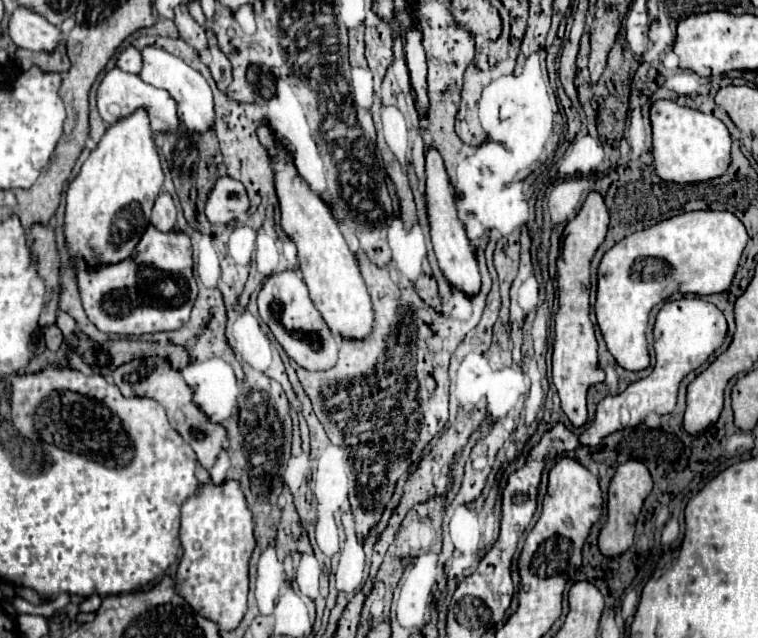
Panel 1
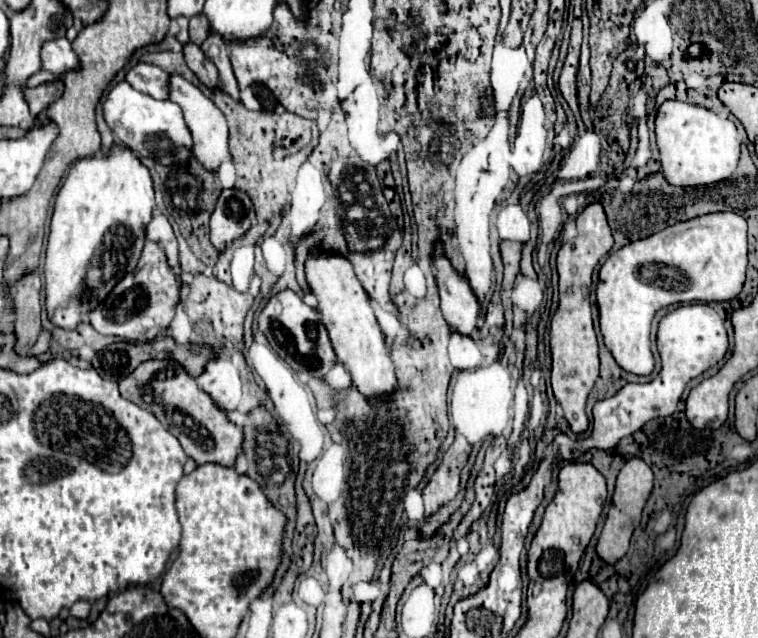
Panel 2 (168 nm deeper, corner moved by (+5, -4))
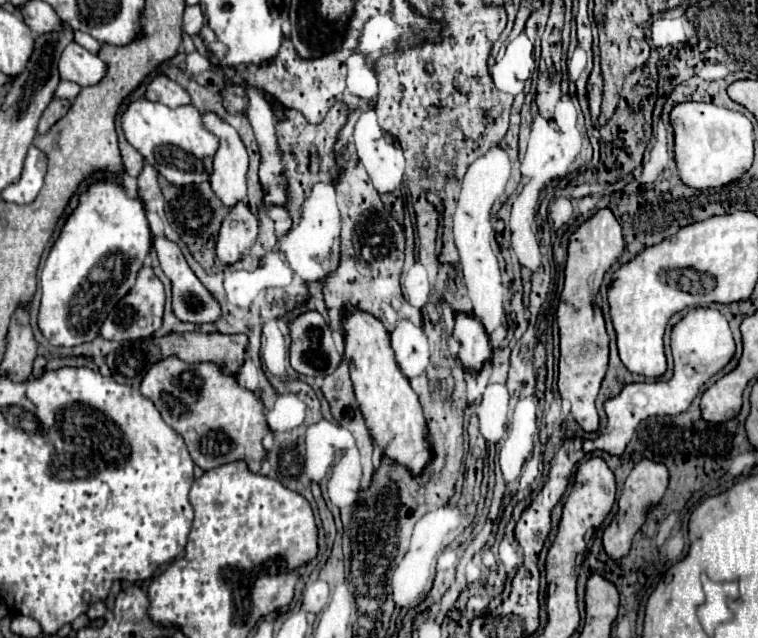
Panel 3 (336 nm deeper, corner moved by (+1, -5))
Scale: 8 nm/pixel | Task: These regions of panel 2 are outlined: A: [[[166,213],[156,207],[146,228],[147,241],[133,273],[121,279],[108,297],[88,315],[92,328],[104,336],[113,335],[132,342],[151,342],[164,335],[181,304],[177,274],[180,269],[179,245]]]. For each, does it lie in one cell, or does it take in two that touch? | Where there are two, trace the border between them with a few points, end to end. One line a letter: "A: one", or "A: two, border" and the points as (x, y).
A: two, border (147, 240), (152, 240), (157, 244), (163, 251), (167, 264), (177, 271)

